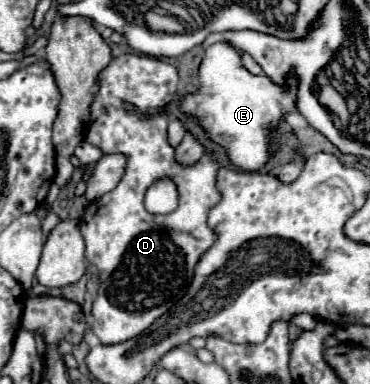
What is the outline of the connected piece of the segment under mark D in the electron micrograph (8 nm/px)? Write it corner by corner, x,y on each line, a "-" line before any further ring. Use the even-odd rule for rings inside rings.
122,54
118,58
112,58
112,62
98,74
98,84
100,88
90,106
90,128
86,134
86,142
98,146
102,154
124,154
126,168
120,184
112,192
88,204
84,216
80,218
80,228
86,240
86,258
96,264
100,274
100,290
92,306
92,332
102,344
112,346
144,332
156,318
172,308
170,300
174,302
182,298
182,294
186,294
190,278
194,276
194,266
198,264
200,256
214,244
216,234
208,228
206,218
210,208
220,202
220,192
216,190
218,164
208,154
204,154
194,166
178,164
174,160
174,148
166,140
168,118
164,114
154,118
140,118
148,112
150,106
160,108
174,98
174,90
178,84
178,74
174,66
166,64
160,58
144,54
-
124,102
132,102
136,110
126,112
-
158,178
172,178
180,194
178,208
166,216
150,214
144,208
144,194

